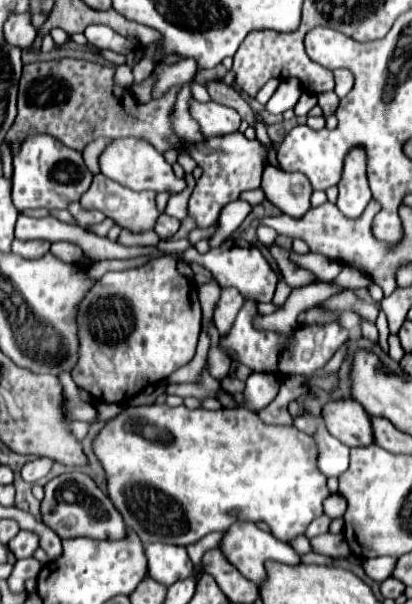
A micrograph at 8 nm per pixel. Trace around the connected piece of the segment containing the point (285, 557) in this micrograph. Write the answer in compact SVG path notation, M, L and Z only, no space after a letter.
M239 521L233 527L229 527L225 533L225 539L221 543L221 549L227 555L227 559L241 571L241 575L245 579L253 581L257 587L261 587L261 583L265 583L265 579L267 579L265 561L279 561L279 563L287 563L287 565L301 563L301 555L289 543L281 543L269 531L263 531L255 523L249 523L249 521Z

